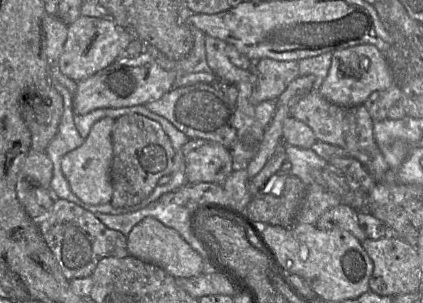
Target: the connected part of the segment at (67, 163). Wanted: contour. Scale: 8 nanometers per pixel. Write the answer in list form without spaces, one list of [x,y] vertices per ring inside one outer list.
[[[104,117],[91,128],[84,143],[67,153],[61,160],[61,169],[71,191],[83,203],[102,205],[112,198],[111,164],[113,159],[112,131],[115,119]]]

